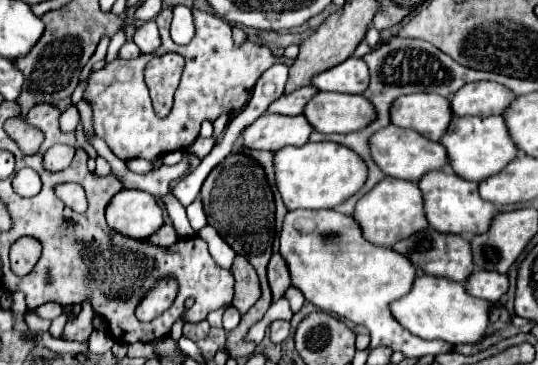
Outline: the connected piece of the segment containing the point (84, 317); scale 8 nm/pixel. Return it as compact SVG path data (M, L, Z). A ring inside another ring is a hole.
M87 299L85 301L85 309L81 309L81 313L77 315L77 319L73 323L67 323L65 325L65 331L63 331L63 339L69 339L69 341L87 341L91 331L93 331L93 307L91 307L91 301Z

